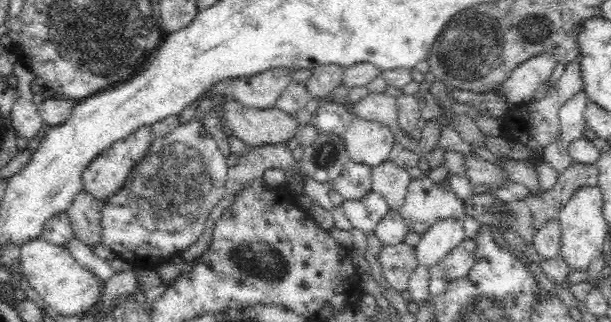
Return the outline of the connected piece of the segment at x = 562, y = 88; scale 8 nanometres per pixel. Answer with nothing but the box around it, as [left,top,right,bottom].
[501,60,583,152]

